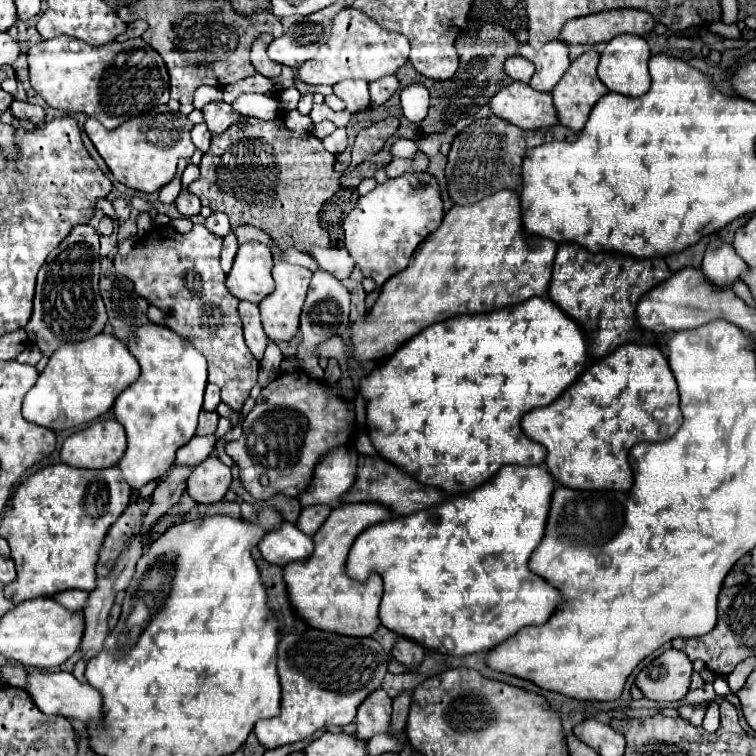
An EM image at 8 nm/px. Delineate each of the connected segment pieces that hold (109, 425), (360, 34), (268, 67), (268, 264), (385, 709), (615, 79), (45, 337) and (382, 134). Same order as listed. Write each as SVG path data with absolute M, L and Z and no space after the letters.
M103 420L69 436L61 448L61 460L73 468L111 468L117 466L125 448L125 430L117 420Z
M357 8L341 10L335 16L333 32L329 42L319 48L313 60L299 66L299 80L311 86L335 86L345 78L363 78L373 82L377 78L395 74L409 58L409 40L399 32L389 32L381 28L371 16Z
M263 34L255 40L253 48L251 48L251 64L255 66L255 70L267 78L277 78L281 74L281 66L271 62L267 56L267 46L271 44L273 36L271 34Z
M247 242L239 246L233 268L227 274L227 290L239 298L259 304L275 290L271 278L273 258L271 250L261 242Z
M385 690L371 692L357 710L357 736L369 740L379 732L389 732L391 724L391 698Z
M631 34L617 36L615 40L607 42L605 52L601 54L599 80L609 88L609 92L617 92L617 94L623 94L629 98L643 96L651 86L651 76L647 70L649 58L651 58L651 50L643 38L631 36Z
M79 224L49 254L37 276L33 316L25 326L27 338L41 354L51 356L59 346L81 342L103 332L107 322L105 304L99 294L99 236L93 226Z
M385 118L369 128L363 128L353 144L351 166L359 166L367 162L373 154L381 152L385 142L397 132L397 128L399 128L397 118Z

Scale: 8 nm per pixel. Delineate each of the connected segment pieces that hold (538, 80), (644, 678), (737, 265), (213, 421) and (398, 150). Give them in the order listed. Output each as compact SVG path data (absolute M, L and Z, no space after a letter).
M551 40L537 50L537 54L533 56L533 64L535 64L535 74L529 86L539 92L551 92L571 64L569 46L559 40Z
M669 648L639 672L635 684L649 700L675 702L689 692L691 674L693 664L687 654Z
M711 240L705 250L703 274L715 286L731 286L747 268L745 262L733 252L733 246L725 240Z
M201 412L199 416L199 426L197 426L197 436L209 436L215 432L217 428L217 420L219 420L219 414L217 412Z
M401 138L401 140L397 140L397 142L393 144L391 152L393 152L393 156L399 156L399 158L409 158L409 160L411 160L411 158L415 158L415 156L417 156L419 148L417 148L417 144L415 144L415 142Z

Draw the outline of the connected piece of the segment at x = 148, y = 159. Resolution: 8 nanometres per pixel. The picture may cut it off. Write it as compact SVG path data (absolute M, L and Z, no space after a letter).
M165 112L165 114L141 114L115 130L107 130L99 120L87 118L85 132L95 144L101 158L107 162L111 174L117 182L127 188L151 194L161 190L175 178L175 168L179 158L191 158L195 152L195 144L191 142L193 122L181 112Z

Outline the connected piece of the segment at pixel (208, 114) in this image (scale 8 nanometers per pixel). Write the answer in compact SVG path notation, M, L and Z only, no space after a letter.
M225 102L207 104L203 108L203 114L205 114L205 122L207 122L207 128L211 130L211 134L223 134L225 130L229 130L229 126L239 124L239 120L243 118Z

